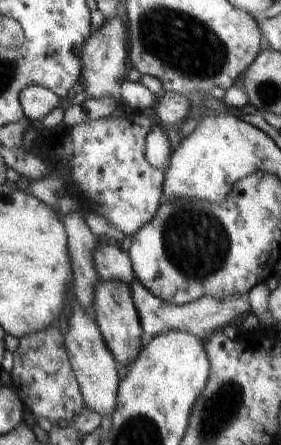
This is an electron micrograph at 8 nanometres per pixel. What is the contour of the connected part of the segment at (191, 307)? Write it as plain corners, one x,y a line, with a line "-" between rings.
135,278
130,286
131,296
135,310
138,312
140,323
143,329
142,343
146,345
154,336
165,334
172,330
182,330
200,338
202,341
210,337
210,334
221,331
230,322
242,314
249,314
251,307
249,304
248,293
234,297
225,297
222,301
215,297
200,298
197,302
188,305
174,305
163,302
154,297
142,284

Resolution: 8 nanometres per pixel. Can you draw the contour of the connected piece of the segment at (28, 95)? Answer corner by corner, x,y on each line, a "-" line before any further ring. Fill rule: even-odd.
39,85
24,88
20,92
19,102
25,118
30,121
42,121
54,108
65,106
52,90

